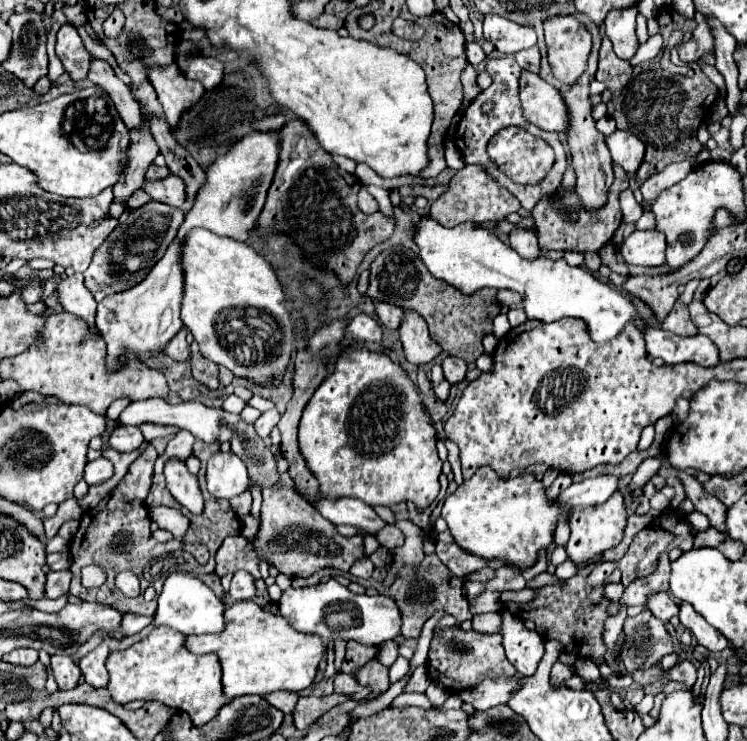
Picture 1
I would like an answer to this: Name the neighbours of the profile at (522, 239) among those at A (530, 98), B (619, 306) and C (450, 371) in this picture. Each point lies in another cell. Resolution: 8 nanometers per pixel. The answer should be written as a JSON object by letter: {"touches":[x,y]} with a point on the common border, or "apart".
{"A":"apart","B":{"touches":[519,253]},"C":"apart"}

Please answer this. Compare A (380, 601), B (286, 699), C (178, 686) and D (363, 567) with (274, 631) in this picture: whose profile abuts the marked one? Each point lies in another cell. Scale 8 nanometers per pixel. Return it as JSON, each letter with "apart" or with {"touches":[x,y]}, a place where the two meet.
{"A":{"touches":[302,631]},"B":{"touches":[281,690]},"C":{"touches":[217,660]},"D":"apart"}

